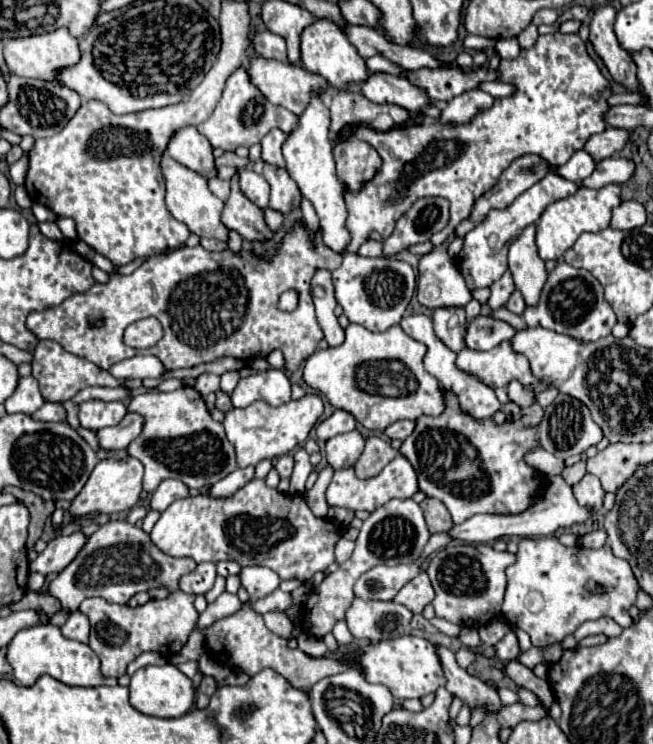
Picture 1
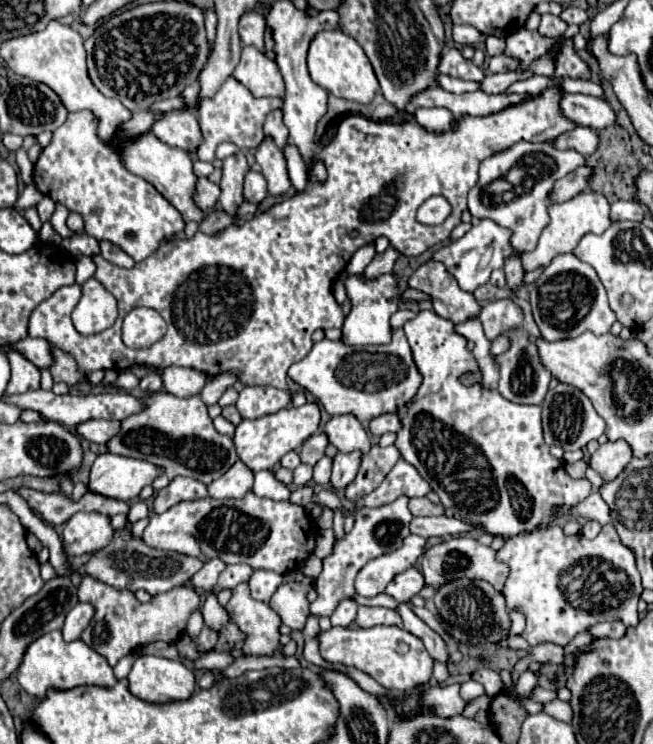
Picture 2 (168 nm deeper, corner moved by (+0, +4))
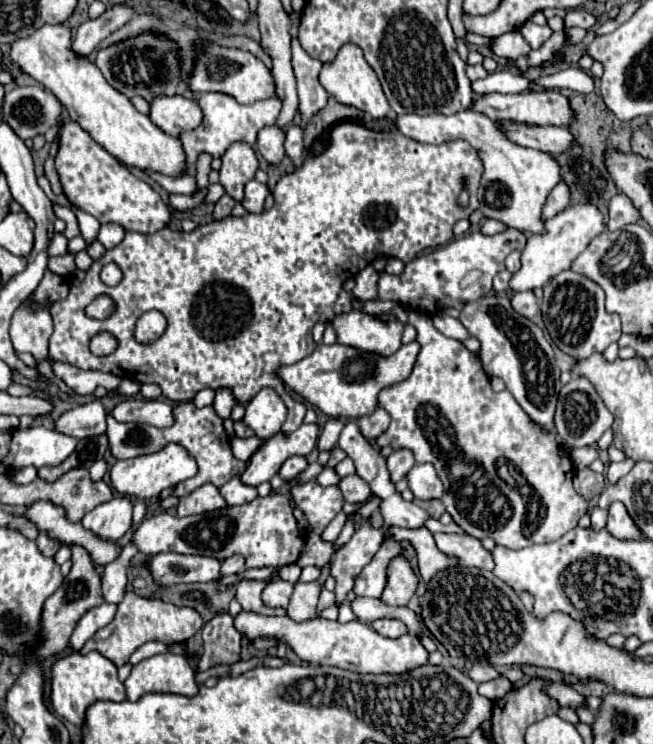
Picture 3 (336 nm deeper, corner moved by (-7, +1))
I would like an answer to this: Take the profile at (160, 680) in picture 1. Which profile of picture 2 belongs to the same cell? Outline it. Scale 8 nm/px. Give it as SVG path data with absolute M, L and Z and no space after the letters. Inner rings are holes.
M141 655L129 673L129 691L147 703L189 699L195 691L193 671L179 661Z

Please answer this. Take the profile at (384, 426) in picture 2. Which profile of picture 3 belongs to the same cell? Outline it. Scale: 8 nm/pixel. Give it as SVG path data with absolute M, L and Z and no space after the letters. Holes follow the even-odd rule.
M376 408L370 416L362 416L358 418L358 426L360 426L360 432L362 436L368 440L368 442L374 442L376 436L380 436L390 424L390 416L384 408Z

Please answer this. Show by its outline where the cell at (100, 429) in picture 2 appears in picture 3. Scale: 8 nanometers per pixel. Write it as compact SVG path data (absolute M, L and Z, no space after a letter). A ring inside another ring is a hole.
M100 400L62 412L54 420L54 430L72 438L88 438L106 432L106 412Z

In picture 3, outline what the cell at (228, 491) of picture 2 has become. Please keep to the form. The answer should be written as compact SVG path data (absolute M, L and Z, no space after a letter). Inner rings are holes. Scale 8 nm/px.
M240 478L230 480L228 484L224 484L224 486L220 488L220 494L224 496L224 500L226 500L230 506L248 504L248 502L252 502L252 500L258 496L256 488L246 486L246 484L240 484Z

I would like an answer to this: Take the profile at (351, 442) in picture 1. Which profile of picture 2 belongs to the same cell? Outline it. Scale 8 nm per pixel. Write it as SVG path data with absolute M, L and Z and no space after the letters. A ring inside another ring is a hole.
M337 451L337 455L333 457L331 485L337 489L345 489L345 485L349 485L349 481L353 481L353 477L359 469L359 463L361 463L361 451L351 451L351 453Z

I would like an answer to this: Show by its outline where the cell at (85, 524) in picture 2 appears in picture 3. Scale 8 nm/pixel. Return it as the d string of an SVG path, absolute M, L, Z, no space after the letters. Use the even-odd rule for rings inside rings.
M114 496L112 500L90 510L82 518L82 524L98 536L120 540L132 528L132 508L134 504L128 496Z

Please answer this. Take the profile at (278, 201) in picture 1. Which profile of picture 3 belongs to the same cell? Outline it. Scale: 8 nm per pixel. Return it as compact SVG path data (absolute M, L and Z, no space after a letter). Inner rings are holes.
M276 124L264 126L258 132L256 150L264 156L266 162L278 164L284 158L284 130L278 128Z

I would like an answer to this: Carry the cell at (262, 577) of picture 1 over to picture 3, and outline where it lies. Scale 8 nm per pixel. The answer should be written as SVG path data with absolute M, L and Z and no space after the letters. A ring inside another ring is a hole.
M284 580L268 582L268 586L262 592L264 604L270 608L284 608L286 610L290 596L292 596L292 590L294 590L294 584L290 584L290 582L284 582Z

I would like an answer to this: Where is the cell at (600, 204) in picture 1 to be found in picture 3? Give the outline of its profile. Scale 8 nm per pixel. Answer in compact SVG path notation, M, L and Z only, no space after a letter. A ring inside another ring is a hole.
M576 204L568 206L562 212L558 212L554 218L550 218L544 224L544 234L540 238L530 236L526 242L526 248L522 250L522 268L512 276L508 282L508 290L512 294L524 292L524 290L536 290L542 288L550 278L560 274L562 270L568 270L576 256L584 252L588 242L596 238L604 230L604 218L600 210L592 204Z

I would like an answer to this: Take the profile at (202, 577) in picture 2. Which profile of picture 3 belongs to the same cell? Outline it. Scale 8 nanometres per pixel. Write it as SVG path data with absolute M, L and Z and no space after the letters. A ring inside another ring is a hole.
M234 554L230 558L226 558L222 562L222 576L228 576L228 574L238 574L242 572L246 566L244 566L244 558L240 554Z

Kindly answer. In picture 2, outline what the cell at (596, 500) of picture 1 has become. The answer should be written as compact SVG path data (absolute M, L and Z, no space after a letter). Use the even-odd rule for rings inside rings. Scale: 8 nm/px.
M421 311L415 319L407 321L403 329L411 343L413 359L421 369L423 383L417 397L399 409L403 429L397 433L395 445L401 457L411 463L439 495L447 517L457 517L509 539L523 531L549 525L555 519L555 505L573 507L591 493L593 487L585 477L573 481L563 471L563 465L559 465L559 459L551 457L541 433L541 405L517 405L503 399L499 391L483 389L481 385L461 385L459 375L479 365L473 353L467 351L467 339L455 331L449 319L439 317L435 311Z

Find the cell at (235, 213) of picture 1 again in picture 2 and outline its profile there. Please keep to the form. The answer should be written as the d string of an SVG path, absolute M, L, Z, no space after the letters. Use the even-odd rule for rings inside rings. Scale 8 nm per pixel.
M239 151L223 159L223 179L221 179L221 197L219 205L231 217L237 215L239 205L243 203L243 177L249 171L245 153Z

